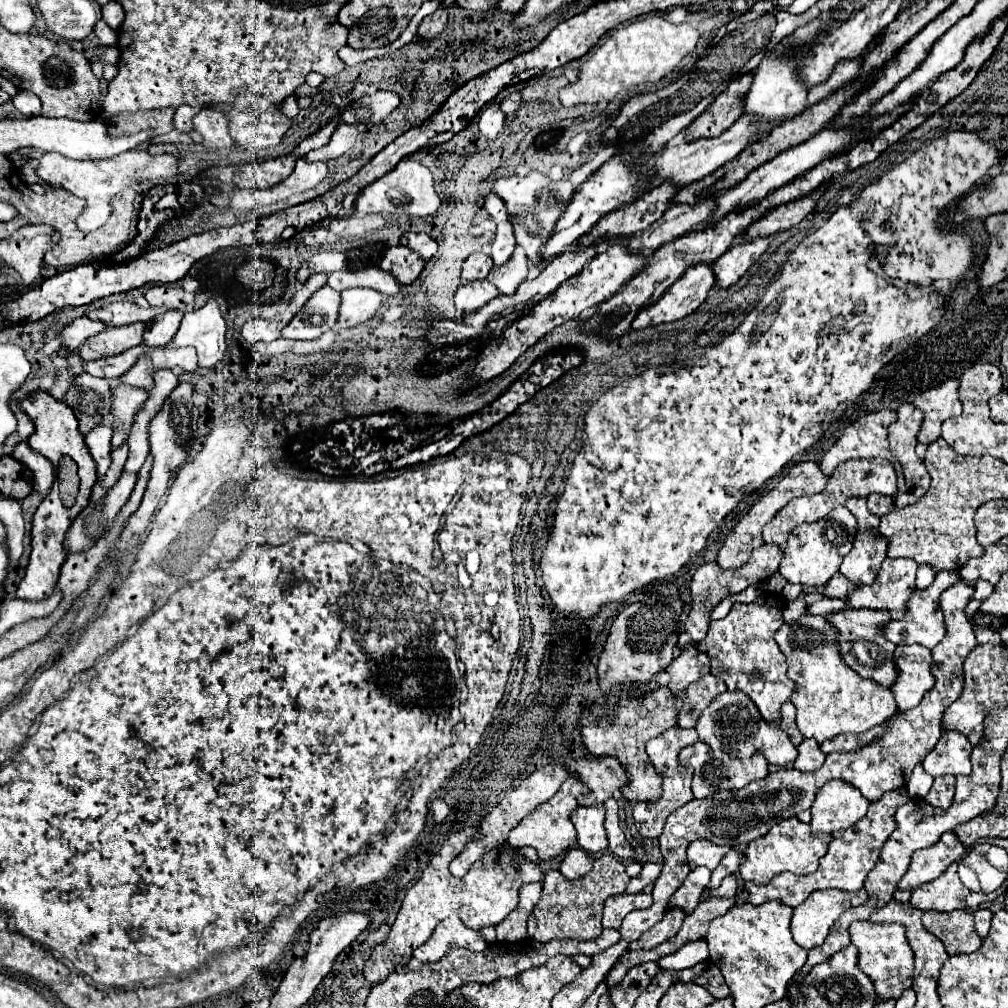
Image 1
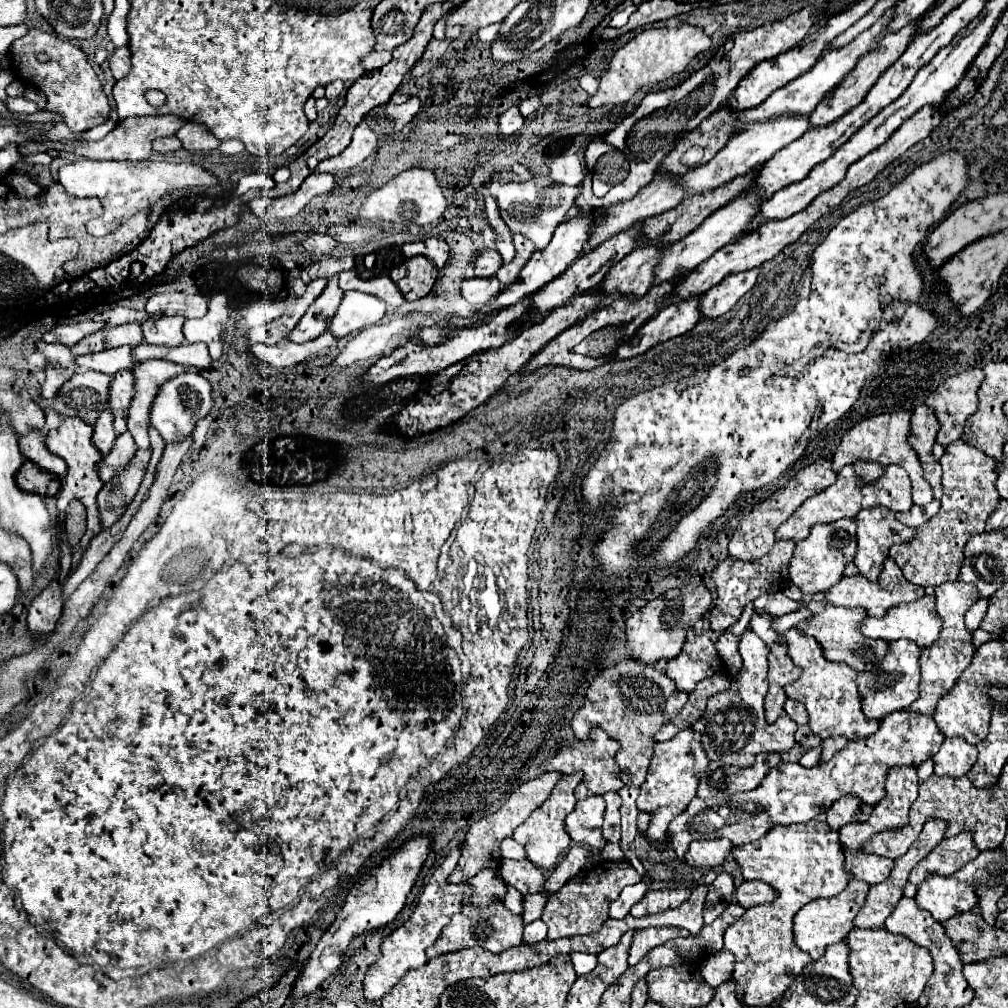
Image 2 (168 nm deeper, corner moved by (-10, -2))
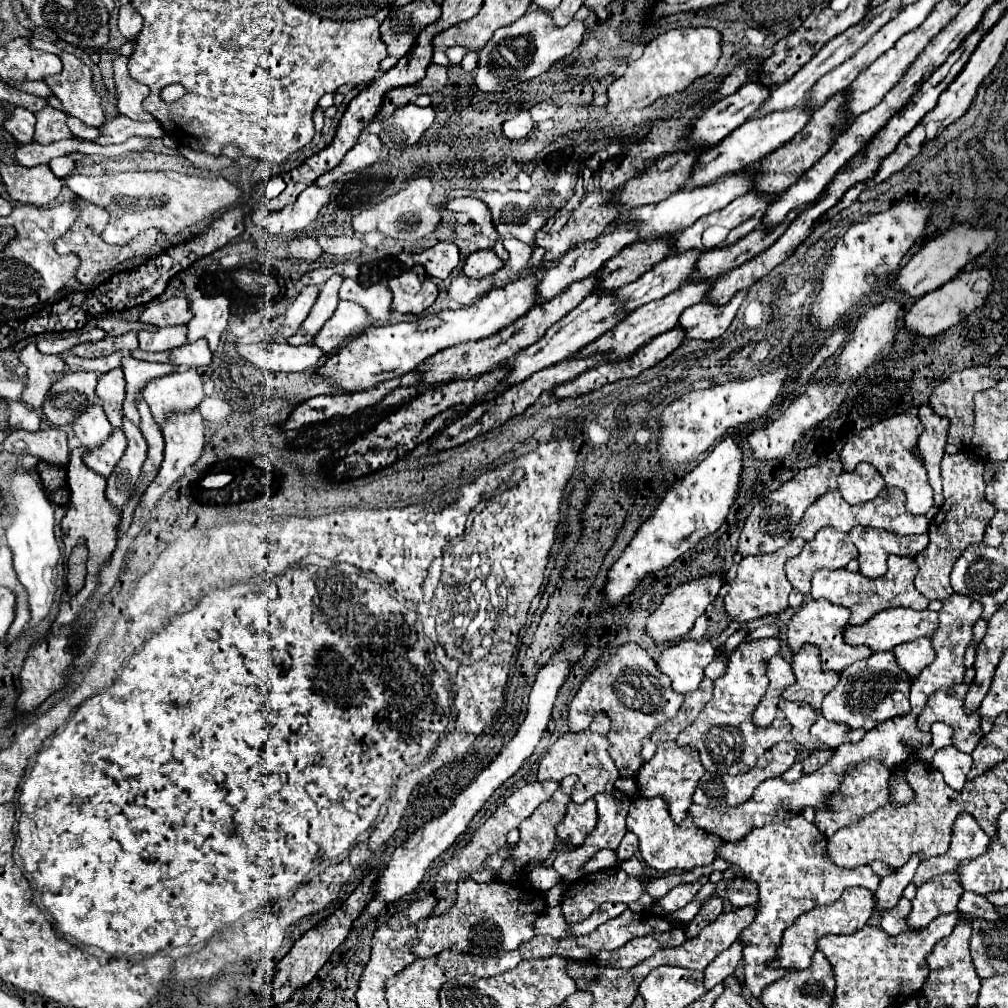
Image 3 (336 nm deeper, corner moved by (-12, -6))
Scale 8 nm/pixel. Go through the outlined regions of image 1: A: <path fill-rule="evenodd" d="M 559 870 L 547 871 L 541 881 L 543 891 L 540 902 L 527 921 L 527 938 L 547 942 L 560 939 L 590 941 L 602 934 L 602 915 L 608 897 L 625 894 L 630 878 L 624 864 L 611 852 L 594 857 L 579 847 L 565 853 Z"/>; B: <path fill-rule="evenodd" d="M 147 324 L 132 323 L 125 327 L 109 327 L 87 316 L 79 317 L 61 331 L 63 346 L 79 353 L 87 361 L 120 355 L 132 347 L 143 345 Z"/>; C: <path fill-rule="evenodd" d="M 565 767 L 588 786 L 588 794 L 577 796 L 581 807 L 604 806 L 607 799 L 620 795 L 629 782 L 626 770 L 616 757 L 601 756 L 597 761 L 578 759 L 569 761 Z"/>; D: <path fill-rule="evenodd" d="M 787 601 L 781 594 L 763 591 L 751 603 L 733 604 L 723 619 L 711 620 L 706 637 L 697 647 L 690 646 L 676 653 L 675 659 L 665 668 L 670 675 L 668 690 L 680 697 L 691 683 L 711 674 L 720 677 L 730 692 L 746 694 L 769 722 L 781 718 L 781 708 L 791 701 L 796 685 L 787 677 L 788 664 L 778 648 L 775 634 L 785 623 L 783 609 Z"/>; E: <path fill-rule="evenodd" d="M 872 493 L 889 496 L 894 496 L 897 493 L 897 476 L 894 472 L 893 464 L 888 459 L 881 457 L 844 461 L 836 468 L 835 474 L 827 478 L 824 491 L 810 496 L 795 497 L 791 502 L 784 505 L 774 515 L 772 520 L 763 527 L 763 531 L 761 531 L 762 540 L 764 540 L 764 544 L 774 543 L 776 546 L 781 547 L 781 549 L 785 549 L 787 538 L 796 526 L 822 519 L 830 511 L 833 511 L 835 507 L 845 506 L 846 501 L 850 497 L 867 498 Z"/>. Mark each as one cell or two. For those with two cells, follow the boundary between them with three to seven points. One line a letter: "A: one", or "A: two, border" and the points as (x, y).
A: two, border (595, 857), (591, 868), (574, 880), (570, 880), (558, 870)
B: two, border (109, 328), (91, 336), (80, 347), (79, 352)
C: one
D: two, border (696, 647), (707, 654), (710, 673)
E: one

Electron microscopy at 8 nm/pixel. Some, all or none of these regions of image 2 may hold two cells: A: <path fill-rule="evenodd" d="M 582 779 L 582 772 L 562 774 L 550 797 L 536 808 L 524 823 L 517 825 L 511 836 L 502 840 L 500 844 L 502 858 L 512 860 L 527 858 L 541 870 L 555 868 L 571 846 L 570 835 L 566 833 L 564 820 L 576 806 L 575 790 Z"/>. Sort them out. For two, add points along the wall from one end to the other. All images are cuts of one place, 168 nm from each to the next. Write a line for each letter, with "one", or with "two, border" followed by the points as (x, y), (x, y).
A: two, border (510, 836), (525, 850), (526, 857)

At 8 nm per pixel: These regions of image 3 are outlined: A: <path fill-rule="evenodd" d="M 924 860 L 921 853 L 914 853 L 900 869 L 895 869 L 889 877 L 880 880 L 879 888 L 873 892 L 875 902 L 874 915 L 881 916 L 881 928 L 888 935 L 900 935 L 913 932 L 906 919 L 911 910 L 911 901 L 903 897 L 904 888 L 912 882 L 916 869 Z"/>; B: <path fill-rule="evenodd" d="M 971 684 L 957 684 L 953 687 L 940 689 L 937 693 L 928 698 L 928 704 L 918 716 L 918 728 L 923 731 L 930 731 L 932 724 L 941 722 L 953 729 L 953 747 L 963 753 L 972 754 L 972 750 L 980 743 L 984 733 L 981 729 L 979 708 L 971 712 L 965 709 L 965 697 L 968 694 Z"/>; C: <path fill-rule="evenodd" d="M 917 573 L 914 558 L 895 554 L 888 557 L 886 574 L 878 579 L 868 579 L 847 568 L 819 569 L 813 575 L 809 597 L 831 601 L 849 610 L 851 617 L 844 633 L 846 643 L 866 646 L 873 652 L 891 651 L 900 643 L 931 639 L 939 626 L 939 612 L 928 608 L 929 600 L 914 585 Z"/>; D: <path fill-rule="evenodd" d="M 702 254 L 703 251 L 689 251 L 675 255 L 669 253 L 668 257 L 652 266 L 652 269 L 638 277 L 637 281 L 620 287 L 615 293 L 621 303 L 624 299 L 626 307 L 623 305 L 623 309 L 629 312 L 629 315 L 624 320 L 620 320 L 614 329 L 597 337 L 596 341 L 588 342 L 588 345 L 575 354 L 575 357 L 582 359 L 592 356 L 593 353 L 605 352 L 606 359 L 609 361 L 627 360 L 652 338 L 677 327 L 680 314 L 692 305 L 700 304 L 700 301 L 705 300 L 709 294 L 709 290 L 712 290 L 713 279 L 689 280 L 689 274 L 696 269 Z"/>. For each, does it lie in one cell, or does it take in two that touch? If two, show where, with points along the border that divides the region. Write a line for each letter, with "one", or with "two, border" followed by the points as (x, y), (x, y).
A: two, border (902, 895), (894, 905), (886, 909), (881, 915)
B: one
C: two, border (927, 608), (914, 609), (904, 606), (891, 606), (880, 610), (865, 622), (849, 625)
D: two, border (689, 280), (686, 280), (666, 296), (641, 304), (629, 312)

